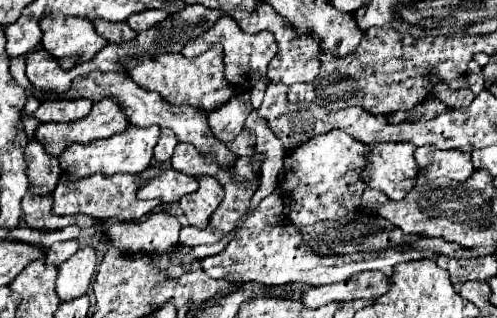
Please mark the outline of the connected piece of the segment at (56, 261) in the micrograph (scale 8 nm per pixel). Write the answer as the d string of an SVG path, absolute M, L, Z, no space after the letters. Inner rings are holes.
M63 241L63 243L53 243L47 249L47 265L61 265L63 261L67 261L69 257L73 257L79 249L79 241Z

